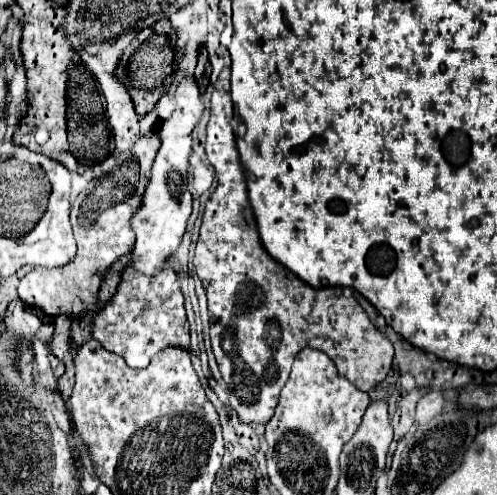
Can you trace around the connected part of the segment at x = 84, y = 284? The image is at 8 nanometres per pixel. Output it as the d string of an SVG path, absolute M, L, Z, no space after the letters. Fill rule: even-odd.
M145 133L139 137L139 141L133 145L127 153L115 153L111 157L111 167L107 173L97 175L91 179L85 191L81 191L71 207L71 225L77 239L77 255L71 263L55 269L35 267L31 273L27 273L19 285L19 297L29 303L37 305L45 311L45 315L57 317L59 313L65 313L69 317L79 317L87 313L95 301L99 285L111 267L121 255L127 255L133 247L135 235L129 229L129 219L137 211L143 199L145 185L149 181L151 165L155 159L155 153L159 151L159 135L157 133Z

